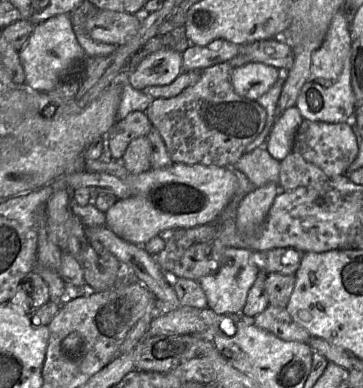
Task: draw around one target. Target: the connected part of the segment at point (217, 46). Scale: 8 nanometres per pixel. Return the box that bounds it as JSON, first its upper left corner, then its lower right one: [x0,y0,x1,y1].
[182,40,241,72]

